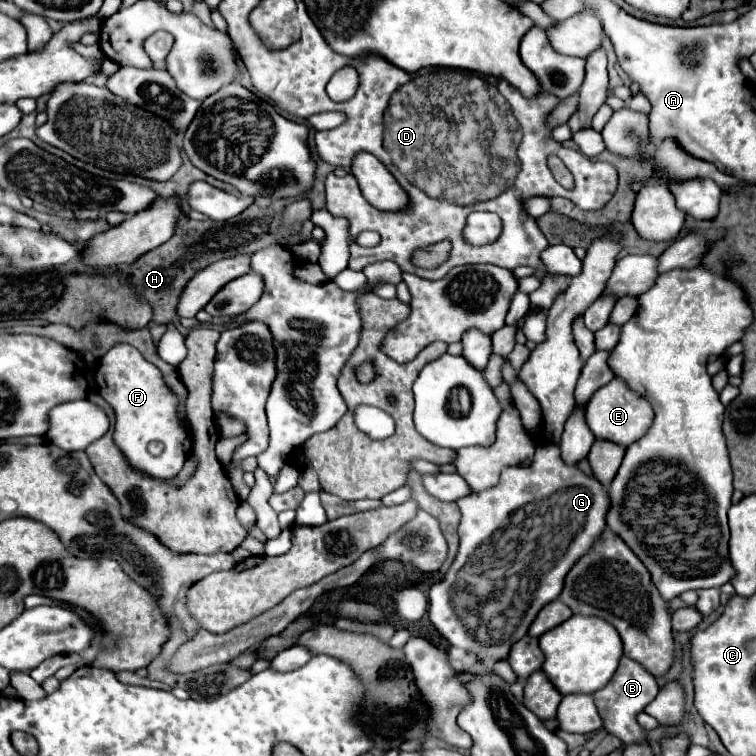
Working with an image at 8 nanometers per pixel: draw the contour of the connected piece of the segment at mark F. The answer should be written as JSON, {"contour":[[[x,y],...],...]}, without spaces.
{"contour":[[[118,344],[100,358],[96,384],[100,396],[114,408],[113,440],[130,466],[154,478],[174,478],[192,450],[192,434],[178,422],[178,402],[164,382],[162,372],[144,360],[134,346]]]}

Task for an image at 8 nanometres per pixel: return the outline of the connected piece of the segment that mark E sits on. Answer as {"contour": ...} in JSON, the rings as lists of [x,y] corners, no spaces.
{"contour":[[[614,378],[612,382],[608,382],[604,388],[600,388],[590,402],[586,404],[586,424],[592,430],[592,434],[596,438],[604,438],[610,442],[620,442],[620,446],[630,446],[632,442],[636,442],[640,436],[646,434],[648,426],[652,424],[652,408],[650,404],[638,396],[636,392],[632,392],[628,386],[624,386],[622,380]]]}

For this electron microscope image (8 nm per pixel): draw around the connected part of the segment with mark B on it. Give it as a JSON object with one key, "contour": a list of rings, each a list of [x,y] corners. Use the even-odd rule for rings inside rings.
{"contour":[[[622,656],[620,658],[620,664],[614,672],[614,676],[610,678],[610,682],[598,690],[594,694],[594,702],[596,702],[596,708],[598,708],[598,714],[604,722],[604,728],[618,736],[624,744],[632,744],[632,742],[644,742],[644,730],[638,726],[636,722],[636,714],[642,712],[658,694],[658,684],[656,684],[656,678],[652,674],[648,674],[648,670],[644,670],[638,662],[632,662],[630,658]]]}

